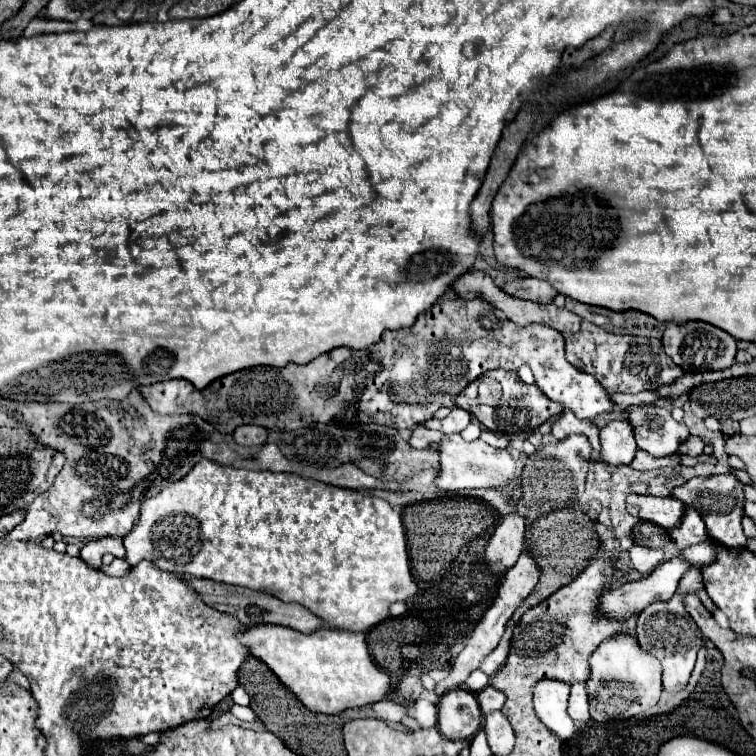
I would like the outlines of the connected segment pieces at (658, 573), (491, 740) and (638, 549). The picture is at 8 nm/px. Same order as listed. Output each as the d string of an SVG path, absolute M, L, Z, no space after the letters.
M673 557L671 561L659 565L649 577L643 577L639 581L631 581L631 583L625 583L617 589L609 589L605 591L601 597L599 597L599 607L597 607L597 613L605 619L611 619L611 621L625 621L625 619L631 619L635 615L639 615L647 605L655 603L655 601L667 601L675 595L677 591L677 583L681 579L681 575L689 569L691 565L685 563L683 559L679 557Z
M493 711L485 715L485 735L487 743L493 751L493 755L509 755L515 743L515 735L511 729L511 723L501 711Z
M633 545L629 549L629 559L631 559L631 565L639 573L649 573L663 559L663 551L661 549L643 547L643 545Z

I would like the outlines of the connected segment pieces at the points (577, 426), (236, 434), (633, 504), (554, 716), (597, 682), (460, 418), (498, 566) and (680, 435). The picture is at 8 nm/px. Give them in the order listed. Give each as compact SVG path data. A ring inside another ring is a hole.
M563 411L562 414L557 417L557 421L553 423L551 433L553 433L553 437L555 437L555 439L559 439L559 441L561 441L561 439L565 439L567 435L571 435L571 433L583 433L583 435L587 435L587 437L589 437L589 441L591 441L593 449L597 451L597 437L599 437L599 429L597 429L595 425L589 425L587 421L577 419L577 417L573 415L572 411Z
M243 425L233 431L233 441L245 447L259 447L267 441L267 429L257 425Z
M627 495L627 511L659 527L673 527L681 521L685 505L675 497L651 497L651 495Z
M541 679L533 687L533 705L537 717L563 741L571 739L579 729L567 715L569 685L555 679Z
M615 633L607 637L597 651L589 657L589 679L585 681L591 717L597 723L609 719L627 719L653 707L661 695L661 663L653 655L641 649L639 641L631 633Z
M453 407L451 413L445 419L432 418L424 423L424 425L436 431L443 431L443 433L461 433L471 421L471 415L459 407Z
M519 513L503 517L503 521L497 525L485 549L485 563L493 575L501 575L517 563L523 545L523 533L525 519Z
M633 405L627 409L627 415L635 427L637 447L653 457L673 455L689 437L685 423L677 423L663 407Z

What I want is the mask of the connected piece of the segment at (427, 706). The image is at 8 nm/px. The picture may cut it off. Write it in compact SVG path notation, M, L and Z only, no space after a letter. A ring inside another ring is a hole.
M417 699L411 705L407 705L407 715L413 717L421 727L435 727L437 723L437 709L425 699Z

